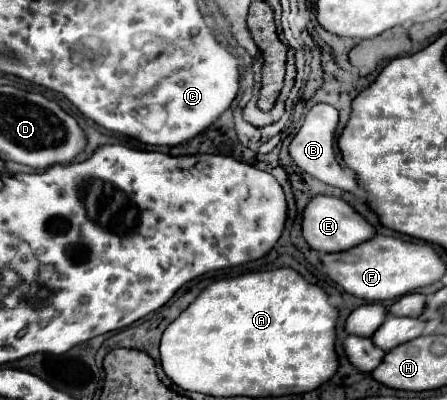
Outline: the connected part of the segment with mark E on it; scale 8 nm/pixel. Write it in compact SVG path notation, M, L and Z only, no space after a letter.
M316 195L308 201L304 207L302 215L302 235L306 243L316 249L320 255L322 253L336 253L336 251L346 251L350 247L356 247L356 243L364 243L364 239L370 239L374 235L374 227L366 223L346 201L328 197L328 195Z

